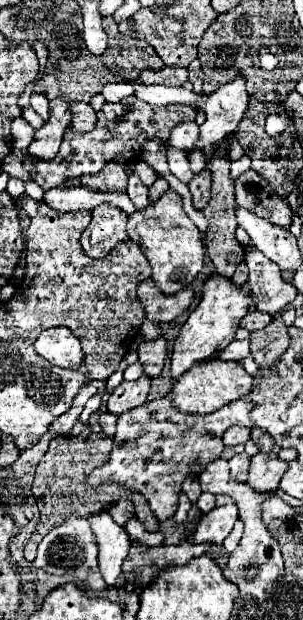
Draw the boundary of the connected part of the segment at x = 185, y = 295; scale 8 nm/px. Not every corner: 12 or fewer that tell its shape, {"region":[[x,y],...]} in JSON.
{"region":[[148,278],[138,288],[146,318],[172,322],[188,310],[194,288],[164,294]]}

